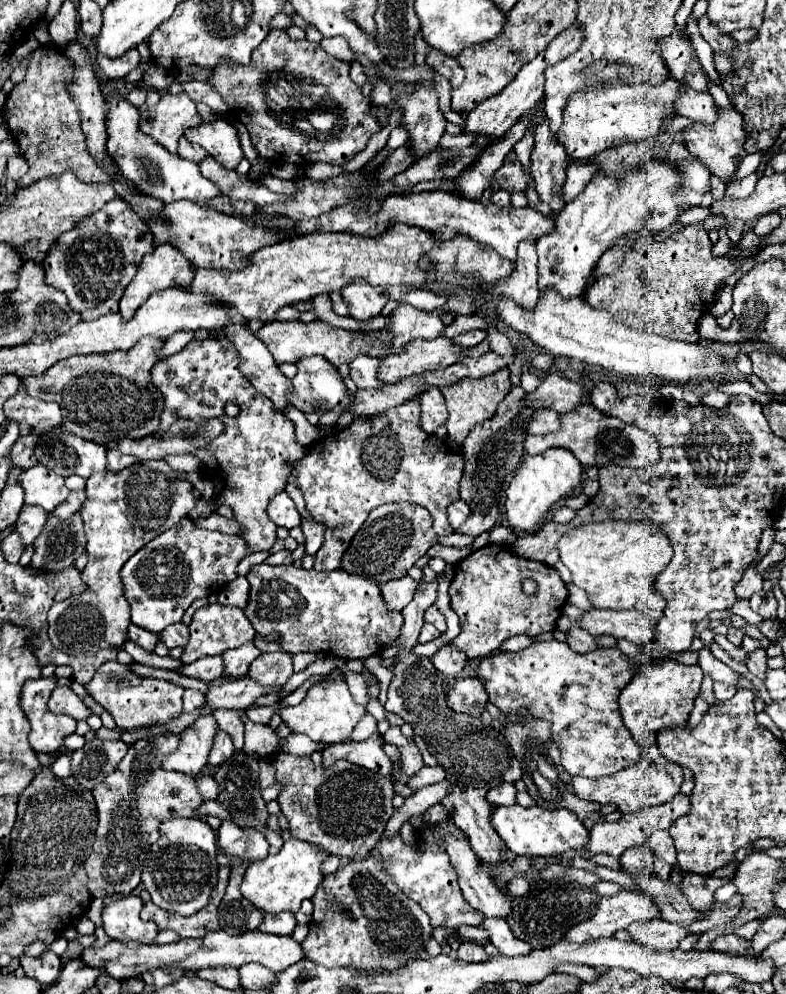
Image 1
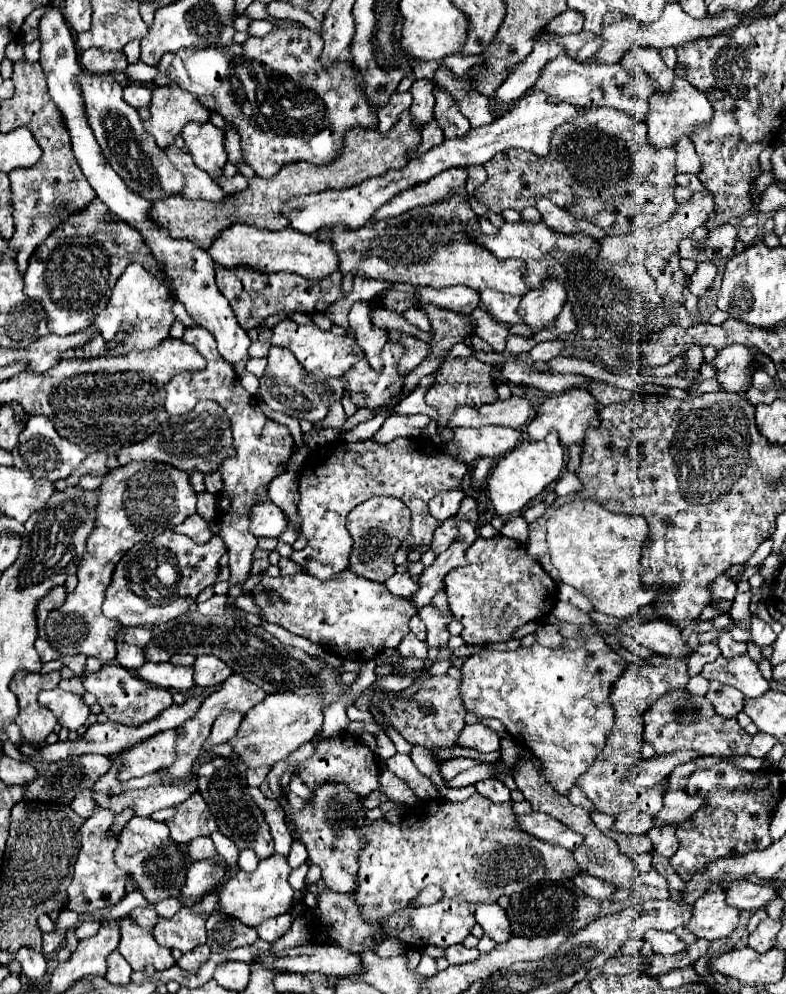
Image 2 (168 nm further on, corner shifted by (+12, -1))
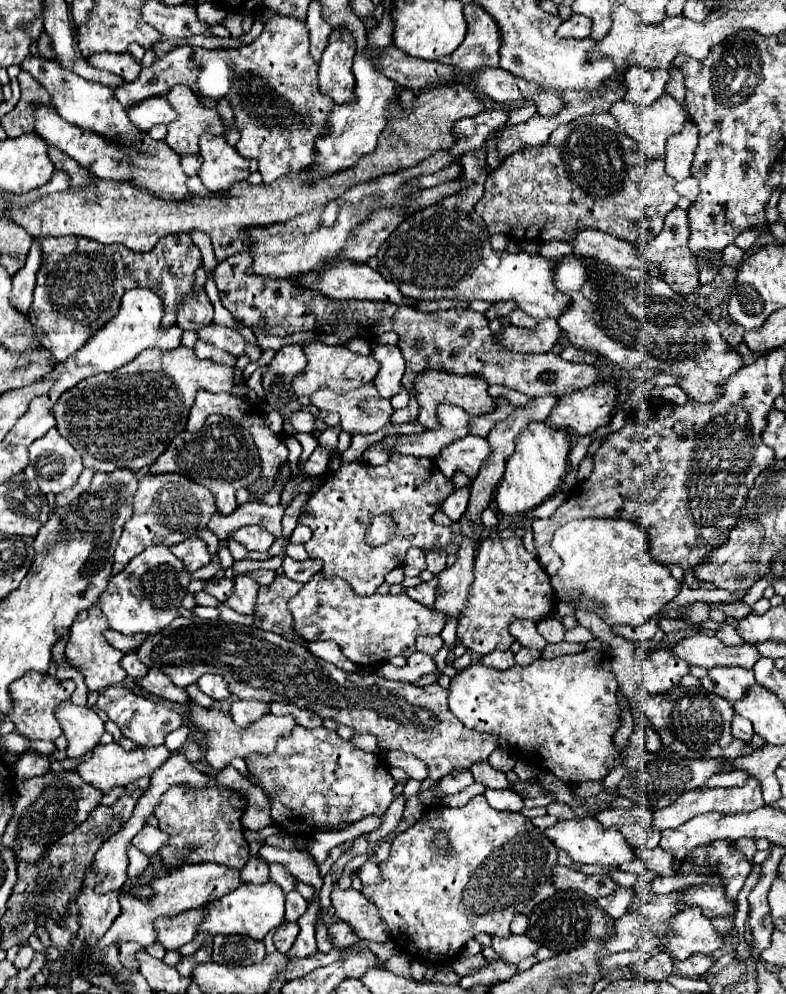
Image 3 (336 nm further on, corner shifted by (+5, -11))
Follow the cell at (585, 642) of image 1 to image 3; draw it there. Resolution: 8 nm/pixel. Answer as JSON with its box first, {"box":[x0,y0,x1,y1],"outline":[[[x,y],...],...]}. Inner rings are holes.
{"box":[508,620,546,650],"outline":[[[514,620],[508,630],[526,648],[544,650],[544,646],[546,646],[546,640],[536,632],[536,622],[534,620]]]}

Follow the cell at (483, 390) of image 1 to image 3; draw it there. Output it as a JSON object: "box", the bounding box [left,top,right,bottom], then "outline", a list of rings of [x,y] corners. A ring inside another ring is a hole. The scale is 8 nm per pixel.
{"box":[414,370,494,428],"outline":[[[424,370],[414,378],[414,388],[416,388],[416,398],[420,404],[420,414],[418,414],[418,422],[424,428],[438,428],[436,422],[436,406],[440,402],[448,402],[454,406],[464,408],[466,414],[470,416],[482,416],[494,410],[494,402],[488,394],[488,384],[484,384],[484,380],[476,380],[476,376],[452,376],[448,372],[440,372],[440,370]]]}

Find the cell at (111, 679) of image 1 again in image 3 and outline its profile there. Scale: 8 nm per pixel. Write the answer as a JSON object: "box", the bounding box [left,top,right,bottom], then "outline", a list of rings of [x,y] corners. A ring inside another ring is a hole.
{"box":[98,686,184,746],"outline":[[[112,686],[112,688],[106,688],[104,692],[100,692],[98,708],[104,710],[108,714],[108,718],[122,730],[122,734],[126,738],[134,740],[138,746],[160,746],[160,744],[164,744],[166,736],[172,730],[180,728],[184,722],[184,718],[178,712],[170,710],[168,706],[158,704],[158,702],[148,700],[148,698],[142,698],[142,696],[136,696],[122,686]]]}

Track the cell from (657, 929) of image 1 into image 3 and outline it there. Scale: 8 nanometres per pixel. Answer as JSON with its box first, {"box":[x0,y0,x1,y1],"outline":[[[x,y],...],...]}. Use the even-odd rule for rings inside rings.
{"box":[674,954,714,978],"outline":[[[696,954],[696,956],[690,956],[688,960],[680,962],[680,960],[674,960],[674,968],[682,974],[682,976],[688,976],[688,978],[700,978],[704,976],[712,966],[714,966],[714,958],[710,956],[704,956],[704,954]]]}

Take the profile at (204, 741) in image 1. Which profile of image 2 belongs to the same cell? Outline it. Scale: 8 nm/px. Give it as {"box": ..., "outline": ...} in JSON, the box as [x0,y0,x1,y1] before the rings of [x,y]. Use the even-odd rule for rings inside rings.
{"box":[113,730,177,780],"outline":[[[165,730],[149,738],[149,742],[133,746],[133,750],[127,750],[127,754],[113,756],[113,758],[125,758],[125,770],[121,770],[121,780],[131,780],[137,776],[169,768],[177,760],[175,744],[177,744],[177,730]]]}

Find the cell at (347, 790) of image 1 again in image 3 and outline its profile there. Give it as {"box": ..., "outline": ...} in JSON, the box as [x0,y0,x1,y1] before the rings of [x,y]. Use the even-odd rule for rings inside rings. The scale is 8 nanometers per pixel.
{"box":[332,884,390,942],"outline":[[[334,884],[332,890],[332,908],[336,910],[336,916],[352,926],[354,936],[366,942],[386,942],[390,938],[388,926],[378,916],[376,906],[360,892],[356,890],[340,890],[338,884]]]}

